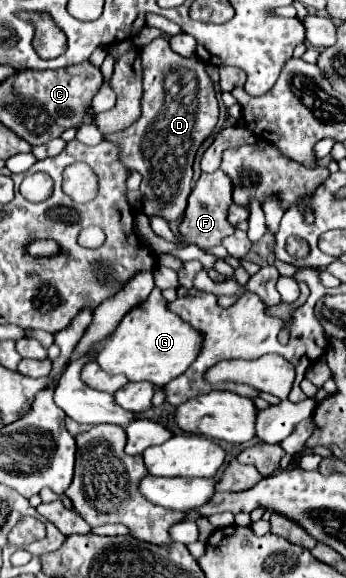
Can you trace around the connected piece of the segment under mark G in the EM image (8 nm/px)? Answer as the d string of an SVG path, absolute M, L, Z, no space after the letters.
M158 287L152 289L150 297L142 301L142 305L136 305L122 317L118 327L106 335L102 341L96 341L92 351L96 351L96 363L110 375L126 375L130 381L150 381L156 387L166 385L180 373L184 373L190 367L190 361L196 359L198 349L202 345L202 335L196 329L190 329L188 323L184 323L178 315L170 313L166 309L166 299L160 295Z

